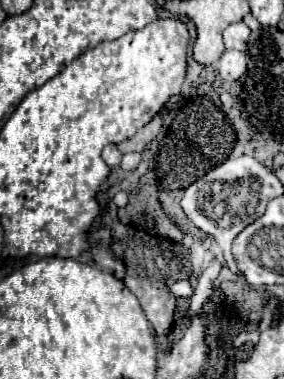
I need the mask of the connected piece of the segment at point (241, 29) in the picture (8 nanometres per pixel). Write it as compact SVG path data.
M234 22L224 30L224 44L226 48L234 48L234 50L246 50L246 42L250 36L250 28L244 22Z

